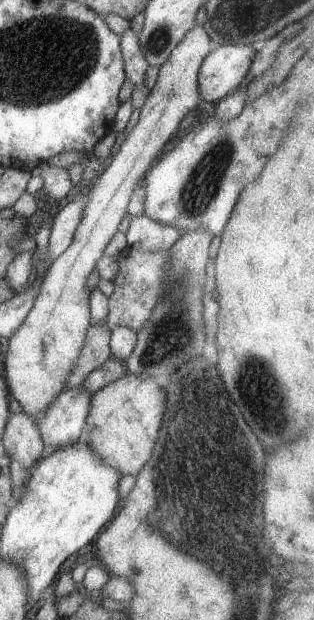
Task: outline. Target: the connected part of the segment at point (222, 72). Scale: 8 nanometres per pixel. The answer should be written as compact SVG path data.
M220 45L207 55L199 73L202 100L216 104L247 82L258 45Z

